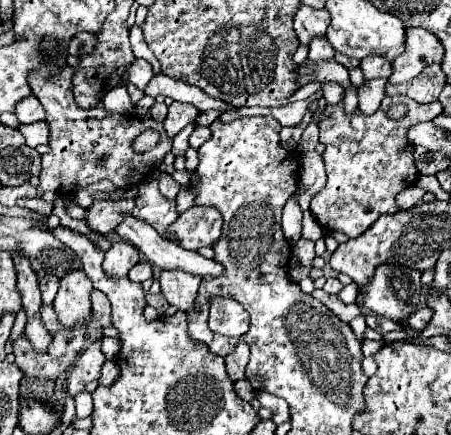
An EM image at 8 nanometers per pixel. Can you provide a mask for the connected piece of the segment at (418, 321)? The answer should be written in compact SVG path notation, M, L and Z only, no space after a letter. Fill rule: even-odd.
M430 307L418 309L406 323L402 323L402 327L412 327L414 331L422 331L428 325L428 321L432 319L432 315L434 315L434 311Z

